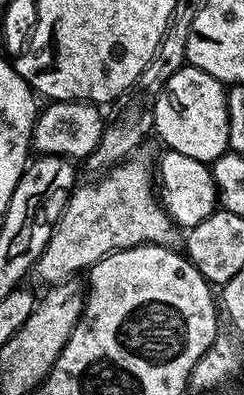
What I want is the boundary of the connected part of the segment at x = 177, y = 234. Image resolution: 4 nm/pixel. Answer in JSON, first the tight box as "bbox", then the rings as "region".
{"bbox":[34,155,182,287],"region":[[[133,155],[115,165],[107,173],[97,176],[93,185],[77,184],[68,198],[62,215],[52,228],[50,239],[36,261],[34,277],[44,284],[44,287],[59,285],[73,275],[80,275],[96,264],[106,255],[117,253],[119,249],[129,249],[139,245],[164,245],[168,249],[176,249],[181,244],[182,233],[173,226],[172,220],[164,206],[160,204],[157,190],[154,188],[154,165],[141,155]]]}

